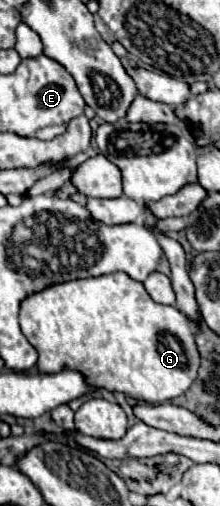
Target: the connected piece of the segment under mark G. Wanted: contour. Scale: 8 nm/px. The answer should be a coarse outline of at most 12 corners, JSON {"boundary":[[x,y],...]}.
{"boundary":[[109,273],[23,299],[41,373],[183,395],[189,319]]}

